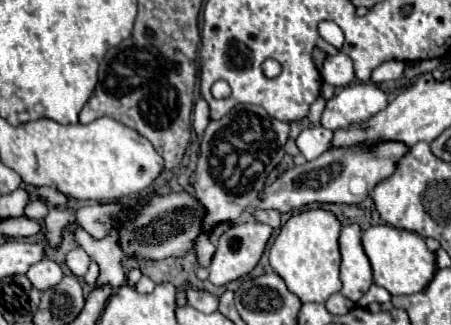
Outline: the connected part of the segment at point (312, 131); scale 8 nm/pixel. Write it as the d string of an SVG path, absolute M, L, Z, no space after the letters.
M310 126L298 136L296 144L298 144L298 148L306 160L314 160L330 148L332 136L334 136L332 130L326 130L322 126Z

